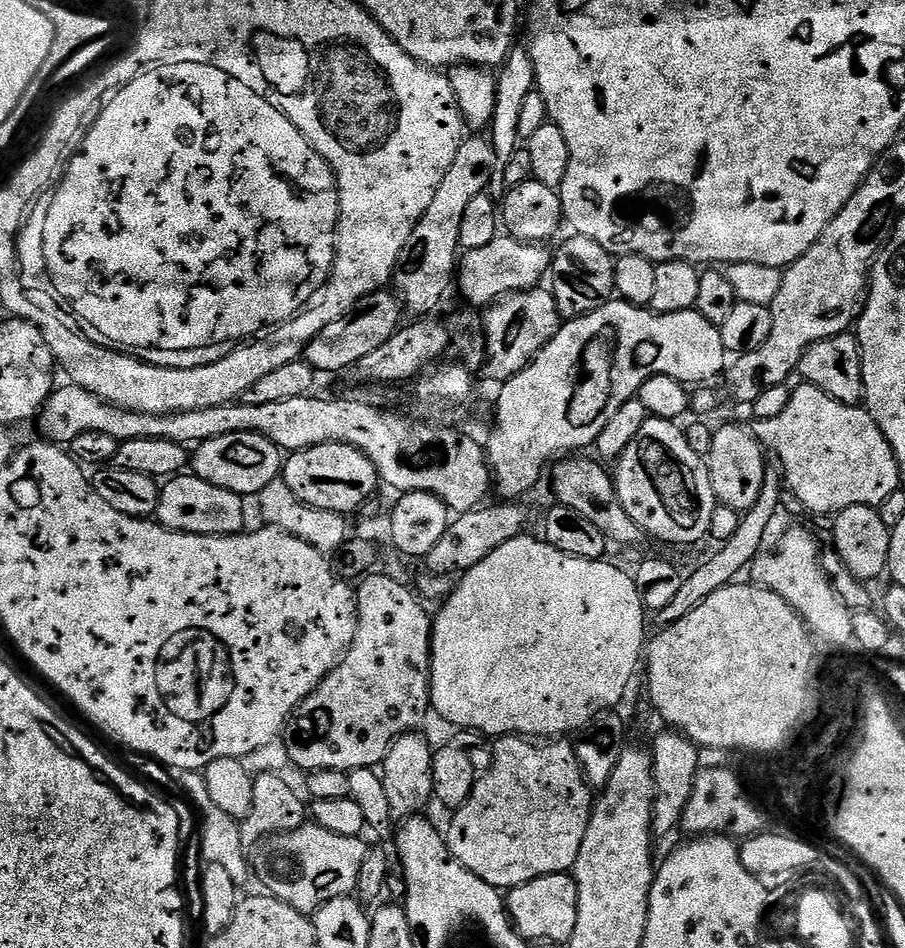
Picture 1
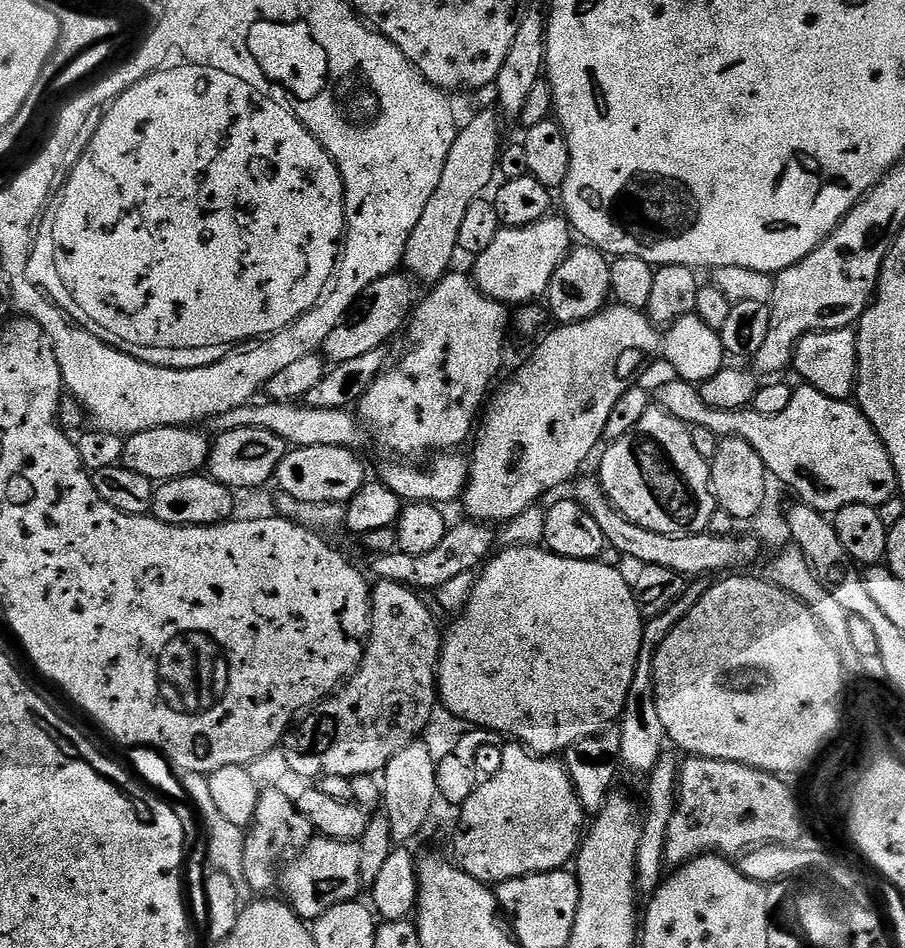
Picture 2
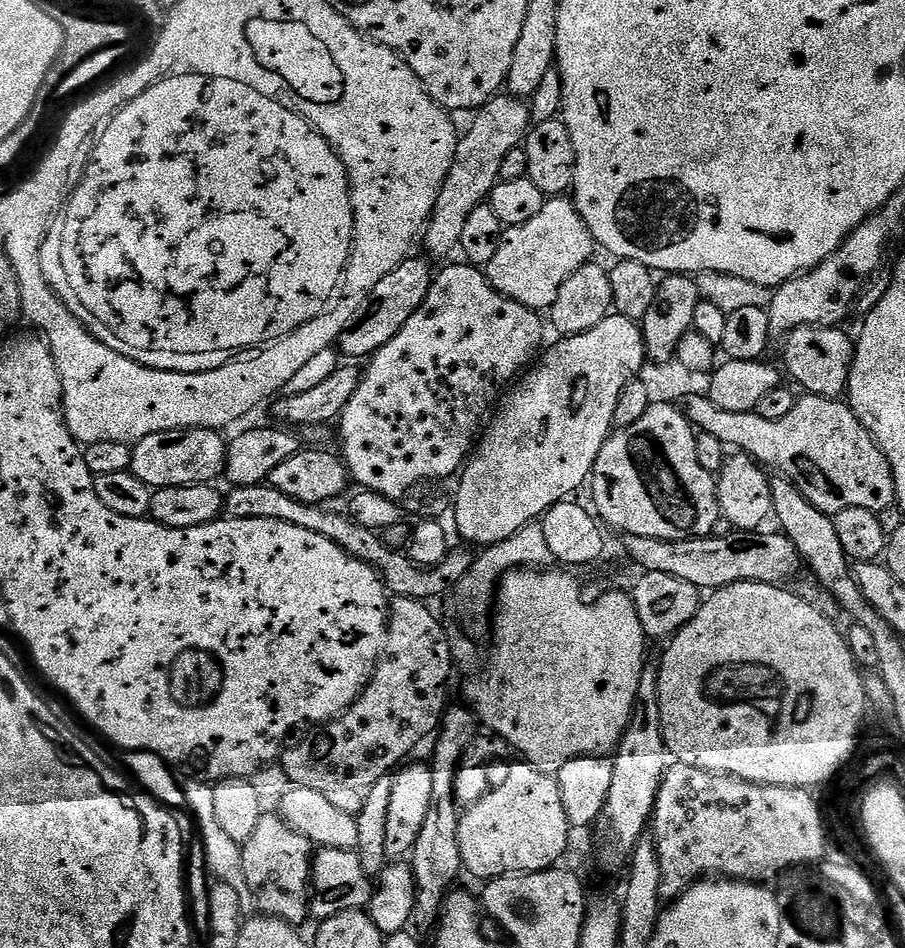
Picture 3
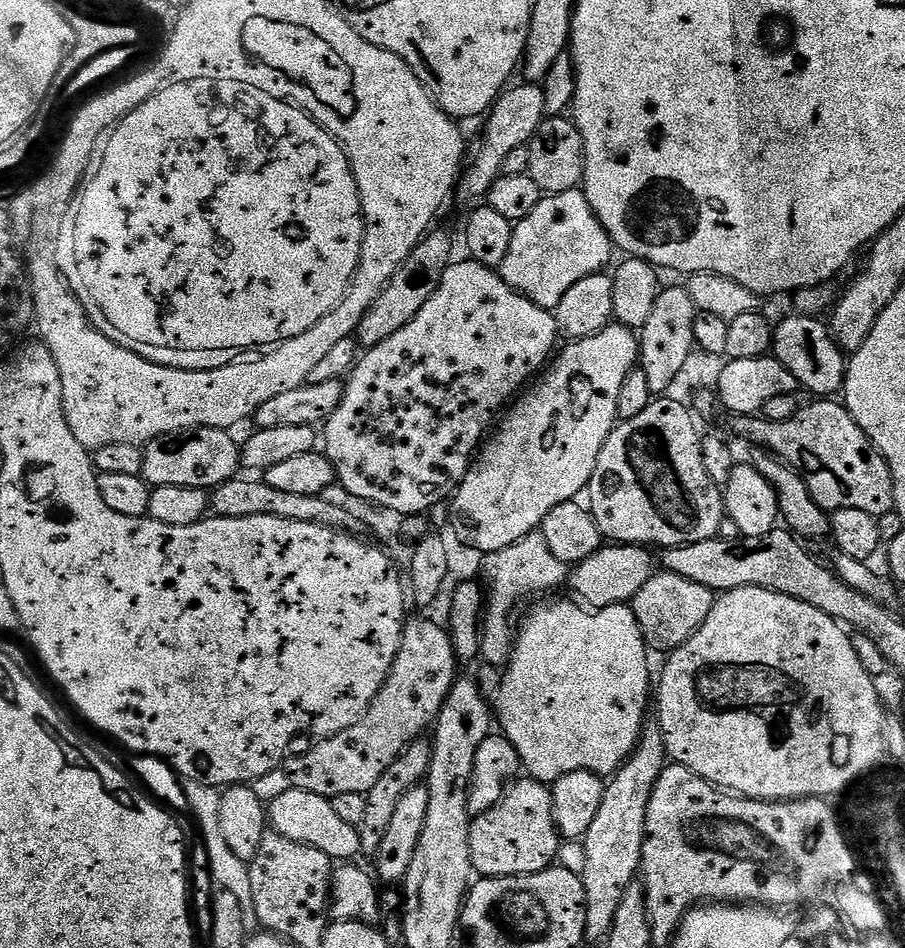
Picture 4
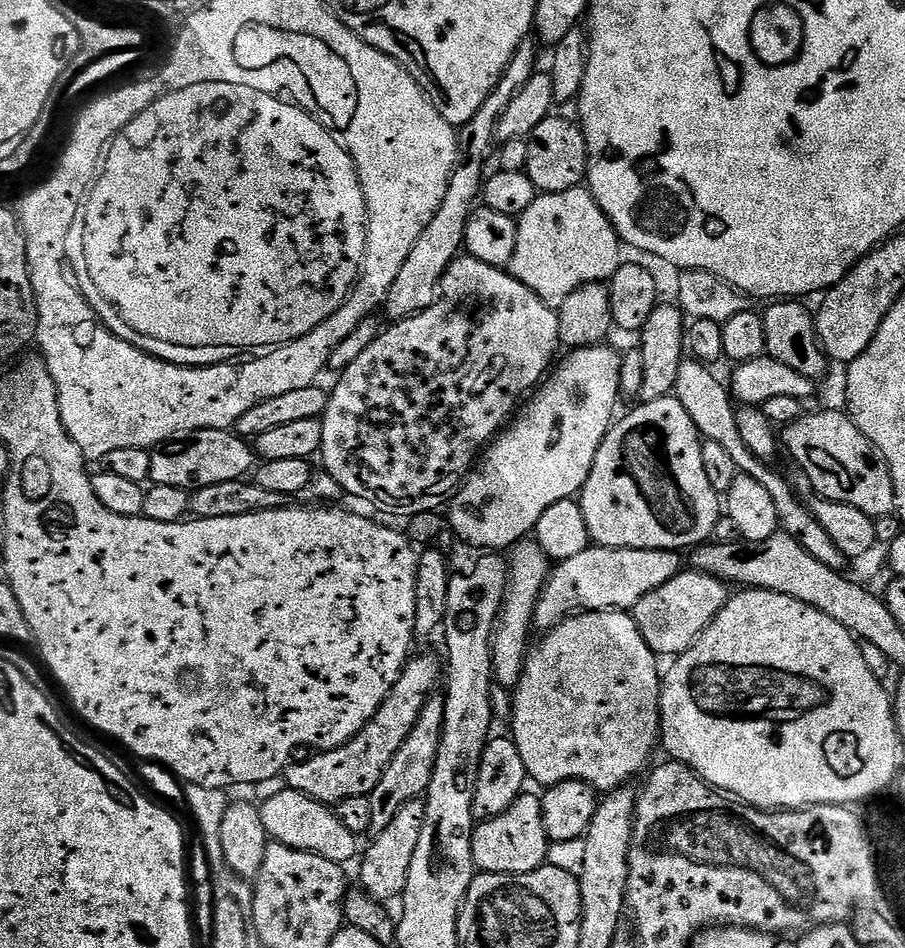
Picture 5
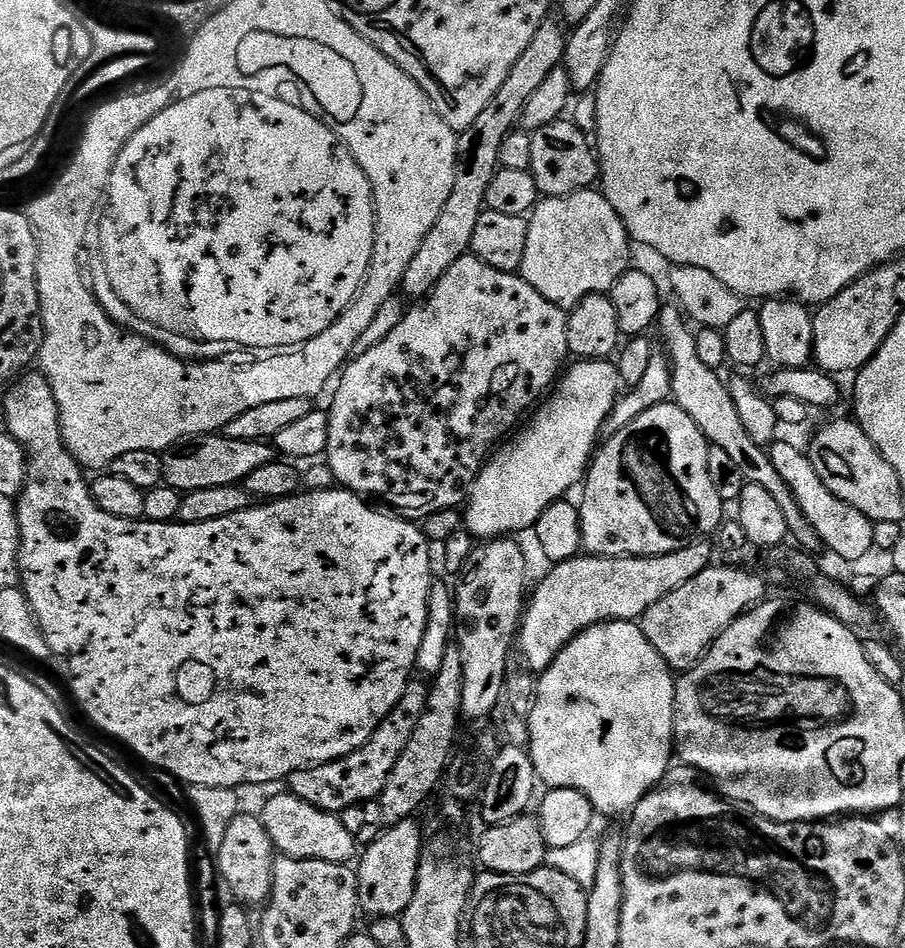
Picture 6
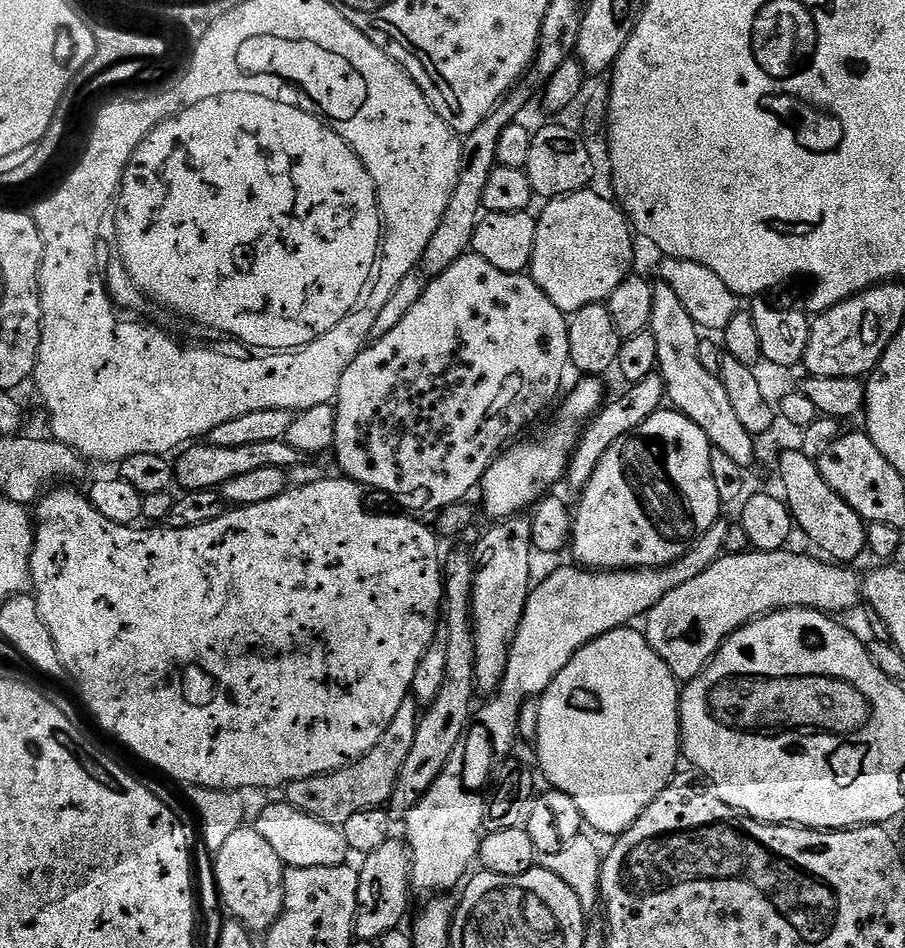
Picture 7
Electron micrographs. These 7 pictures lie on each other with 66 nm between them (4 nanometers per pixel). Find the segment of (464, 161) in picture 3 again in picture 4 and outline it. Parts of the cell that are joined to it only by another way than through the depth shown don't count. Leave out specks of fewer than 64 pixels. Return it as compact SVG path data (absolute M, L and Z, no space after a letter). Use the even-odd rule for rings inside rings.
M513 83L501 92L483 121L484 133L480 136L480 145L473 156L471 153L458 181L458 192L464 196L487 197L496 179L502 175L502 158L506 158L510 150L527 146L538 126L546 118L543 108L543 87L540 84L519 83Z

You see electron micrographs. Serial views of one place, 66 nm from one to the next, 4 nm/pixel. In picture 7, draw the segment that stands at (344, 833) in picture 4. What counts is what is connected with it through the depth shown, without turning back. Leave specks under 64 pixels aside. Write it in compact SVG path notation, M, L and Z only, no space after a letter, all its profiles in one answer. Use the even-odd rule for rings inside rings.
M287 802L283 804L265 803L260 817L254 820L254 826L262 838L266 838L274 854L290 868L305 868L306 866L338 866L348 864L350 849L344 837L343 827L327 824L302 810L298 810Z

